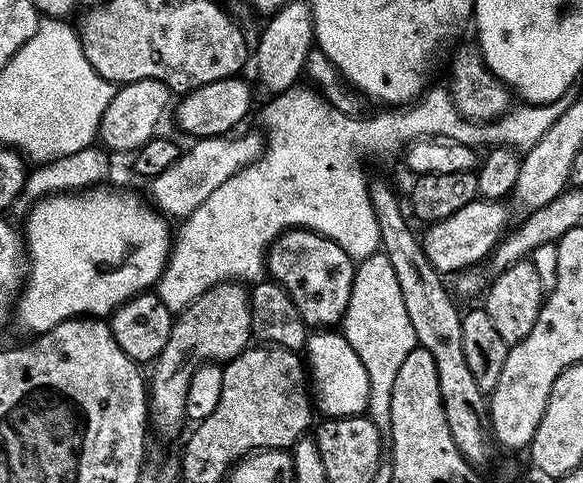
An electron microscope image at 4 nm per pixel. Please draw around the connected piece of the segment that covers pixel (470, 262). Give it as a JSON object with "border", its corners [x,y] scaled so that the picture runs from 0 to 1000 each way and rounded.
{"border":[[[815,408],[808,420],[796,424],[796,433],[775,441],[775,449],[762,449],[751,462],[736,464],[729,472],[731,491],[727,487],[722,497],[734,540],[753,565],[765,565],[765,561],[791,565],[820,549],[813,545],[823,542],[832,528],[835,534],[854,509],[870,476],[868,424],[861,416]]]}

